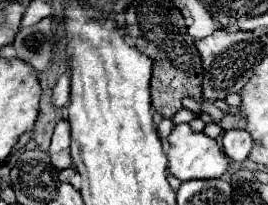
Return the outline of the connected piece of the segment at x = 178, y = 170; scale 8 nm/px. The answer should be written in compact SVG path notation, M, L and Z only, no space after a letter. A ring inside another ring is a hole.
M178 124L168 136L168 170L178 180L222 178L230 160L216 140L194 132L188 124Z

